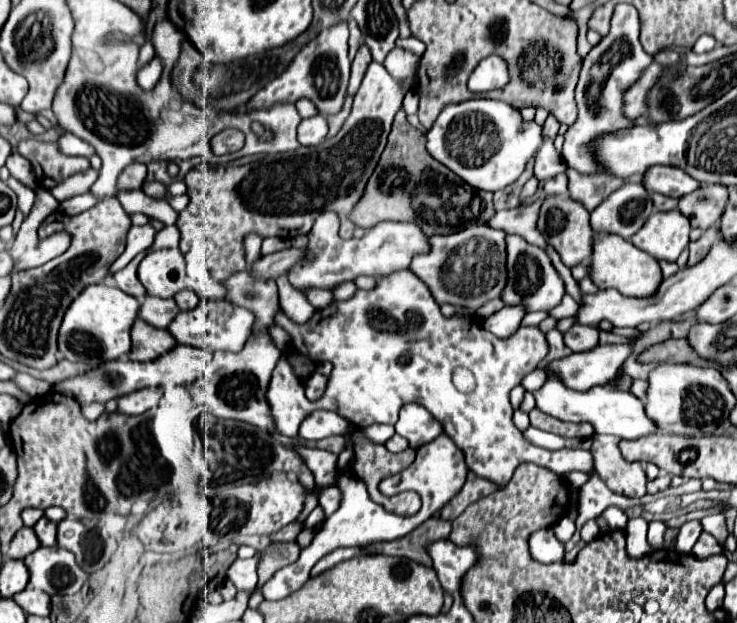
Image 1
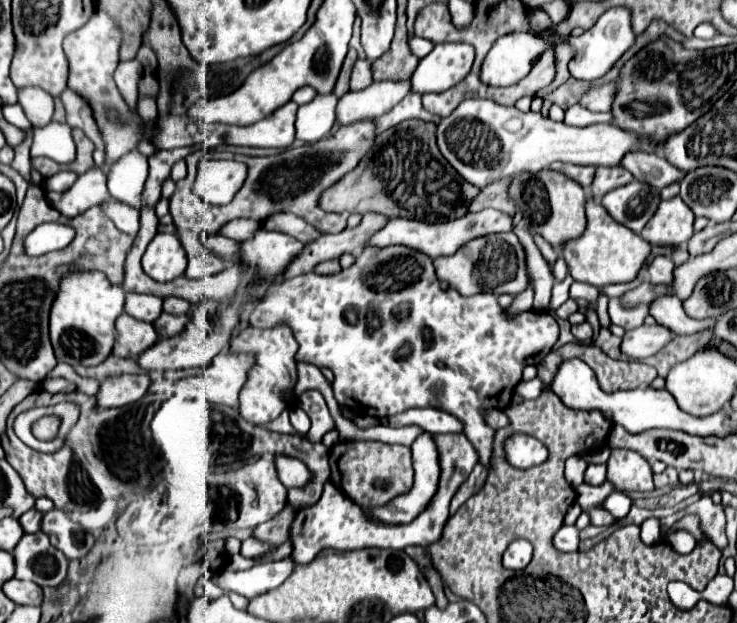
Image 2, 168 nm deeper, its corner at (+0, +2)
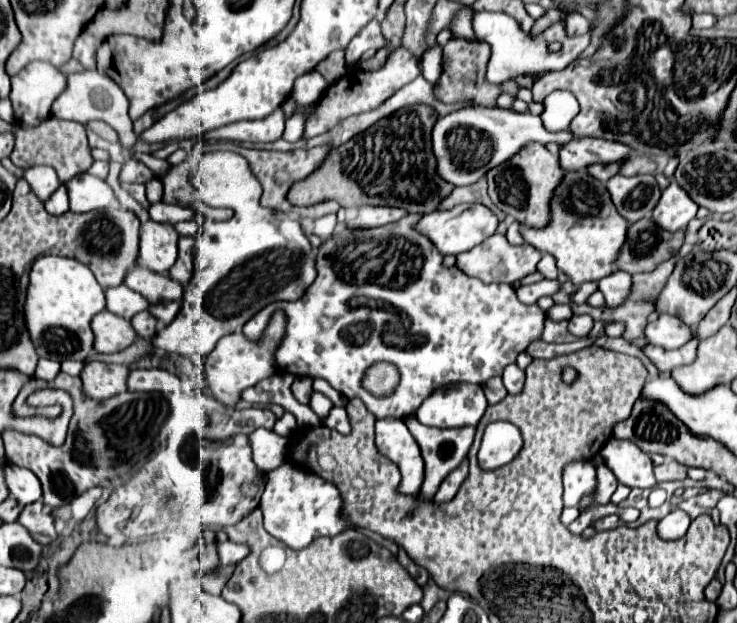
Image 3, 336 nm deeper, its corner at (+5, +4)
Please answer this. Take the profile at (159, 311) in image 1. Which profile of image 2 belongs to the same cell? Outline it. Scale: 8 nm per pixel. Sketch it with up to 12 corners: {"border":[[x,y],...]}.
{"border":[[131,294],[125,312],[141,322],[155,322],[163,312],[163,298]]}

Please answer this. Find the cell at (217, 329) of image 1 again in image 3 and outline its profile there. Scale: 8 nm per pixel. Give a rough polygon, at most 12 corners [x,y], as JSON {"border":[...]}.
{"border":[[148,310],[130,320],[134,332],[152,340],[156,336],[156,318]]}

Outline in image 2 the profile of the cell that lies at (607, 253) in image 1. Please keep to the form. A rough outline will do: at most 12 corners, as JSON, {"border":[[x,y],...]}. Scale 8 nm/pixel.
{"border":[[587,198],[587,230],[563,248],[569,274],[633,282],[651,246]]}

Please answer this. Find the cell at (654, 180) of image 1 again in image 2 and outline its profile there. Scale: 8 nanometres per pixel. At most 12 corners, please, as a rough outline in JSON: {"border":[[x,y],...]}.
{"border":[[629,152],[623,168],[659,190],[685,176],[655,152]]}

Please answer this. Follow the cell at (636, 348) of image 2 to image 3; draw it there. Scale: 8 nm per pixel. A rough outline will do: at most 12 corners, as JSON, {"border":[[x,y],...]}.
{"border":[[662,314],[646,326],[648,342],[680,348],[692,340],[692,326]]}

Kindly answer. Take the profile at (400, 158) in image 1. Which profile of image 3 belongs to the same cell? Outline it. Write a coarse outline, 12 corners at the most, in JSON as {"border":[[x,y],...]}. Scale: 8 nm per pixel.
{"border":[[396,110],[332,146],[288,202],[434,212],[436,110]]}

